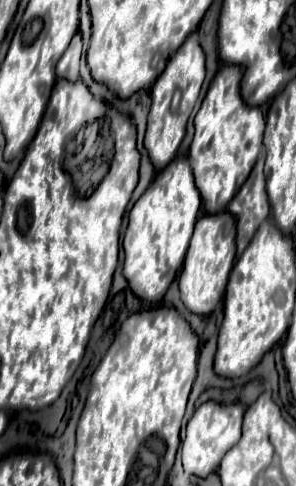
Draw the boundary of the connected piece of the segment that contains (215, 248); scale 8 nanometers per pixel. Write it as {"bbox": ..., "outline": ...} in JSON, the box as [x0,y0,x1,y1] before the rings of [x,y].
{"bbox":[178,212,236,316],"outline":[[[222,212],[222,216],[202,216],[198,220],[184,260],[184,268],[178,278],[182,302],[192,314],[208,316],[224,298],[226,282],[236,256],[234,238],[236,238],[236,220],[234,216],[230,216],[230,212]]]}

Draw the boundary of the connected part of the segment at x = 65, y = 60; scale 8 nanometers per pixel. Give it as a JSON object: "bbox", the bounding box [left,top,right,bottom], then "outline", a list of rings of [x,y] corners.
{"bbox":[56,34,82,82],"outline":[[[80,34],[74,36],[74,40],[70,42],[70,48],[64,52],[62,60],[56,66],[56,74],[58,78],[66,78],[70,82],[78,80],[78,70],[80,70],[80,50],[82,50],[82,38]]]}

